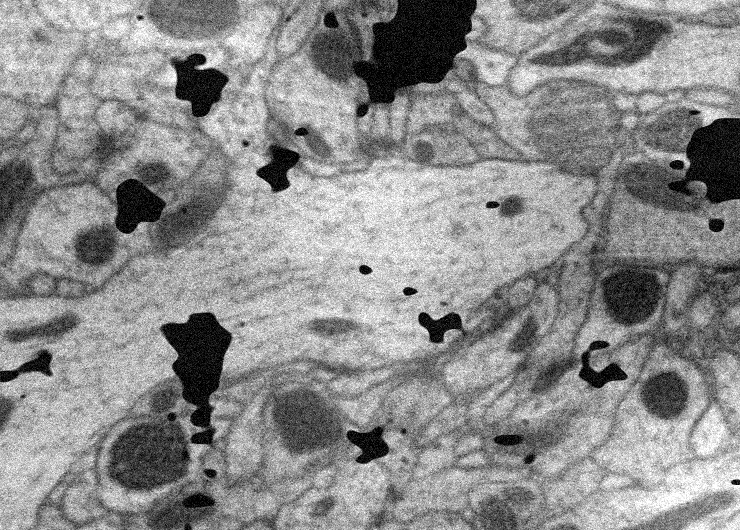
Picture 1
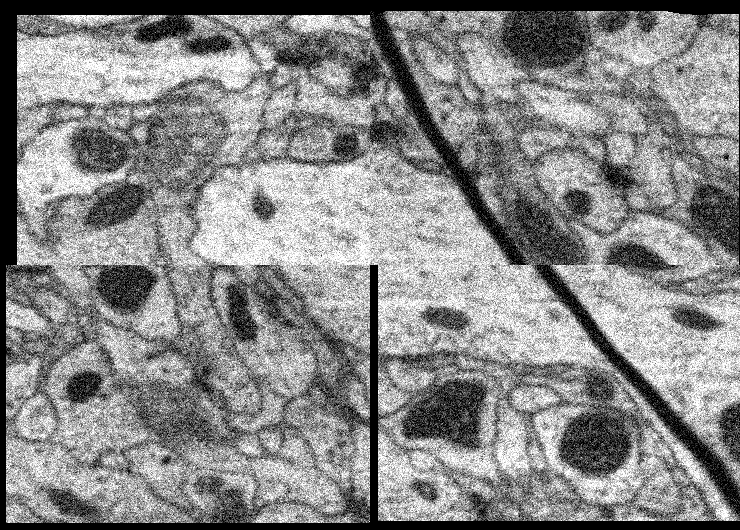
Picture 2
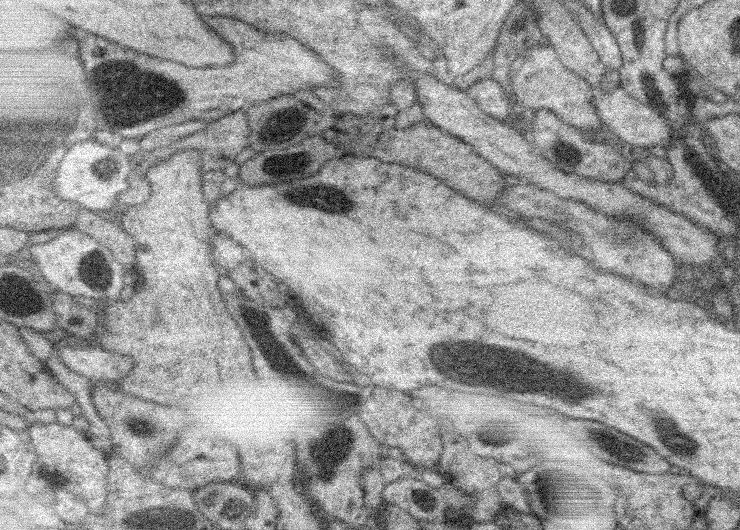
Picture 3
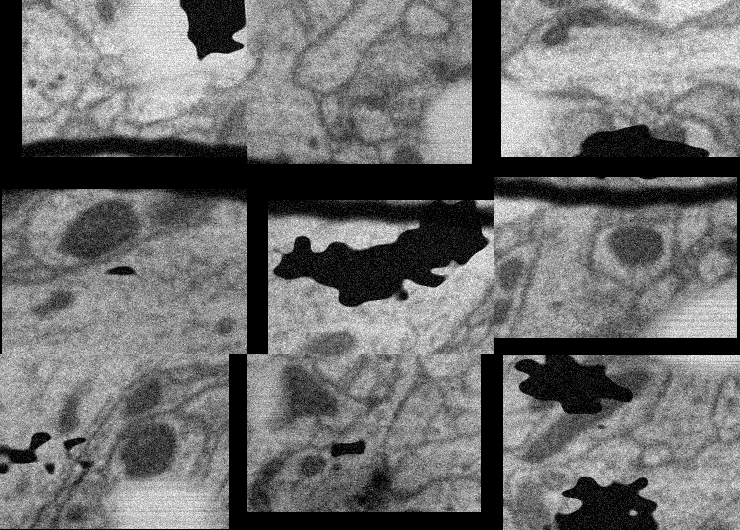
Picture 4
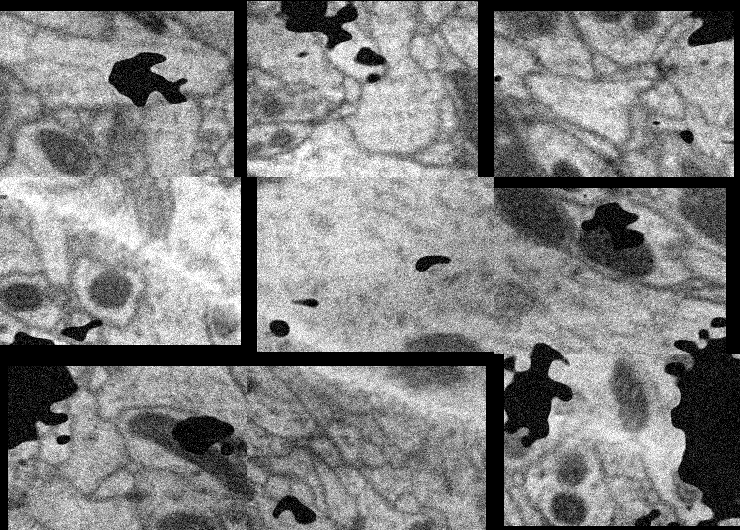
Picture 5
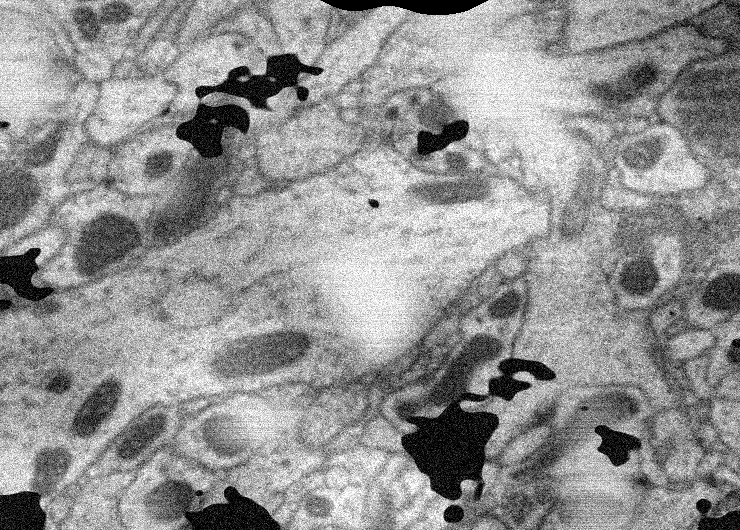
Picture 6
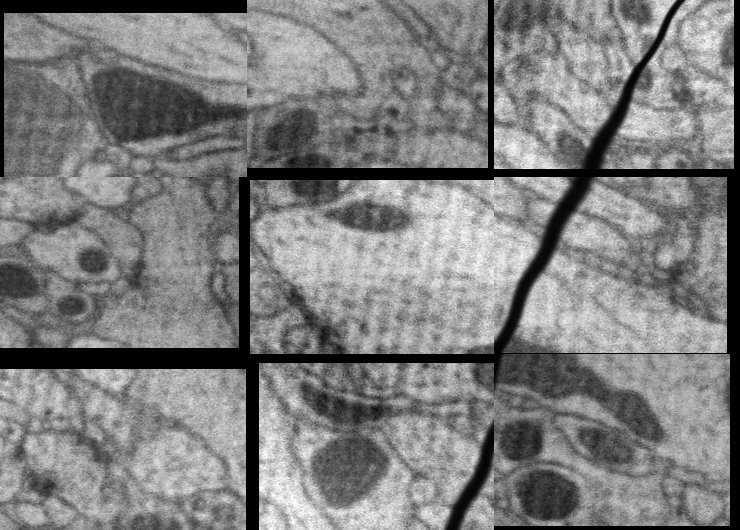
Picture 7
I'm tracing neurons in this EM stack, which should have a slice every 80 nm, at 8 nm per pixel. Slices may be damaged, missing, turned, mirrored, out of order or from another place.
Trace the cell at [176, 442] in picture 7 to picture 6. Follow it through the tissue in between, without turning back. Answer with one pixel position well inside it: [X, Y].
[531, 440]

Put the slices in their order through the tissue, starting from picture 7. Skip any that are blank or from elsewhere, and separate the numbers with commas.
7, 3, 6, 5, 4, 2, 1

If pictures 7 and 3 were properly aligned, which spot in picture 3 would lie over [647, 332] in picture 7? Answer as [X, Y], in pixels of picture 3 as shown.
[678, 350]

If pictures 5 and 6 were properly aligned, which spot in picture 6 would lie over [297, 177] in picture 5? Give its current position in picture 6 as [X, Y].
[433, 192]

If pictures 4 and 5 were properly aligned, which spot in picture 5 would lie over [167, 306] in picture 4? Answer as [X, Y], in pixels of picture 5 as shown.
[559, 321]

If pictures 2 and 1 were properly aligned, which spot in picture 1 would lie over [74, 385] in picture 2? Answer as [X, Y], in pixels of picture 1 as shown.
[674, 396]

